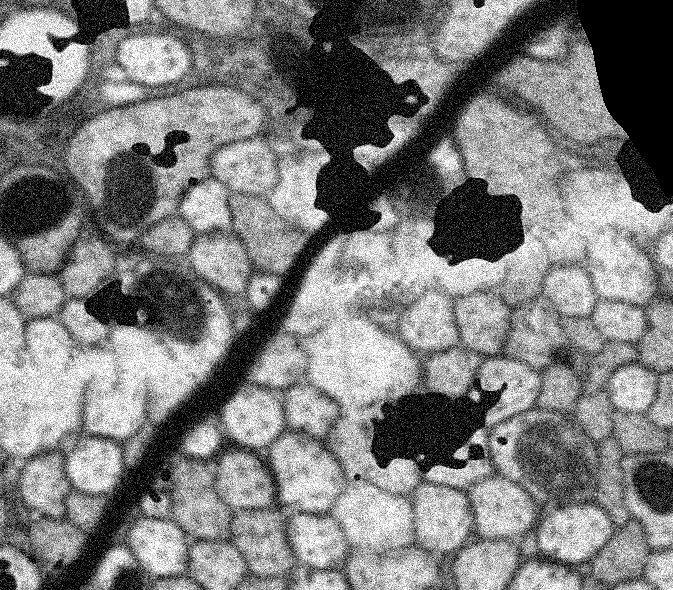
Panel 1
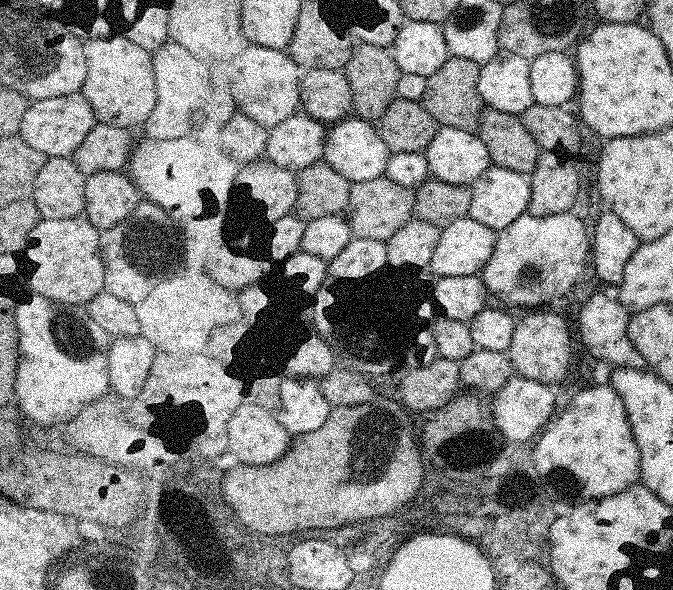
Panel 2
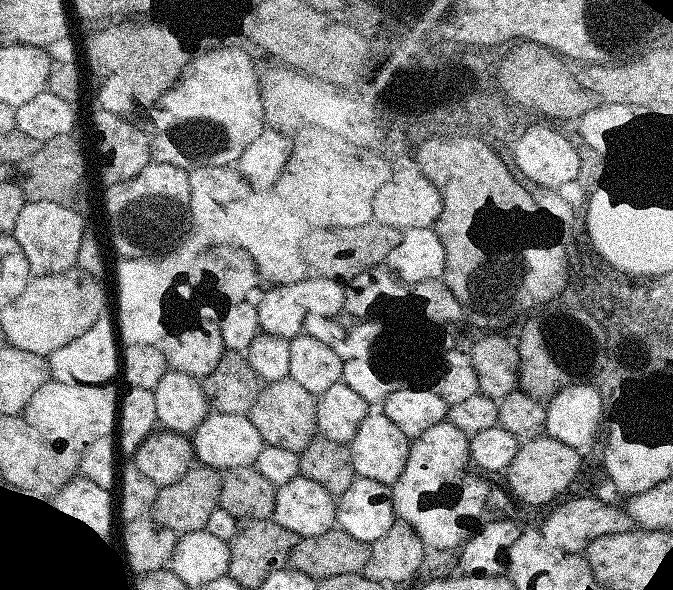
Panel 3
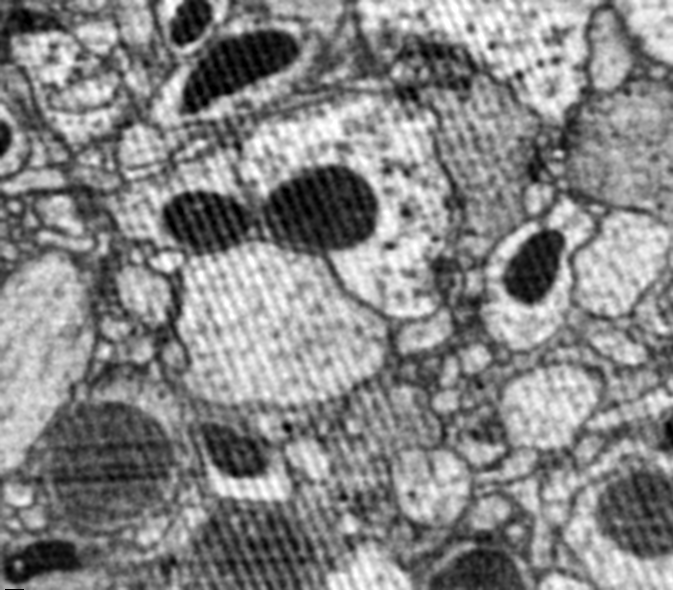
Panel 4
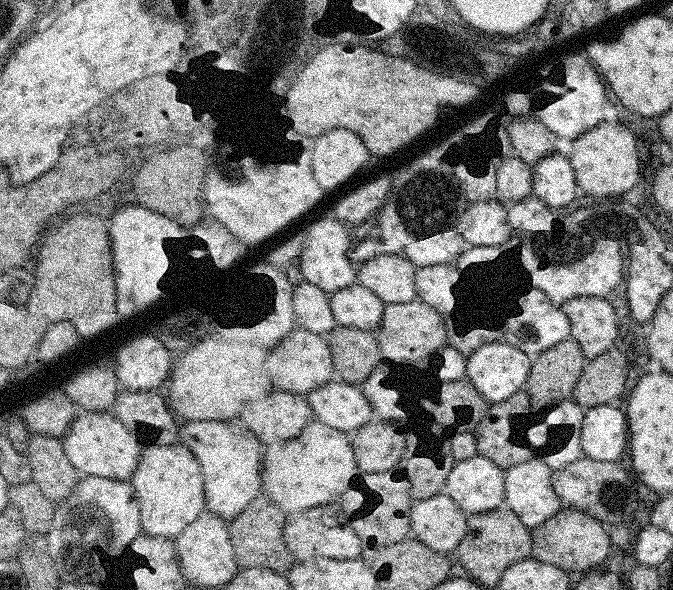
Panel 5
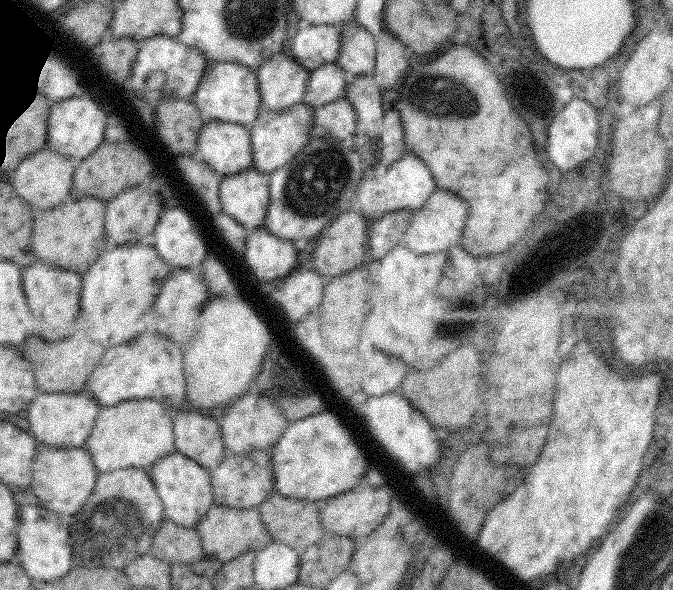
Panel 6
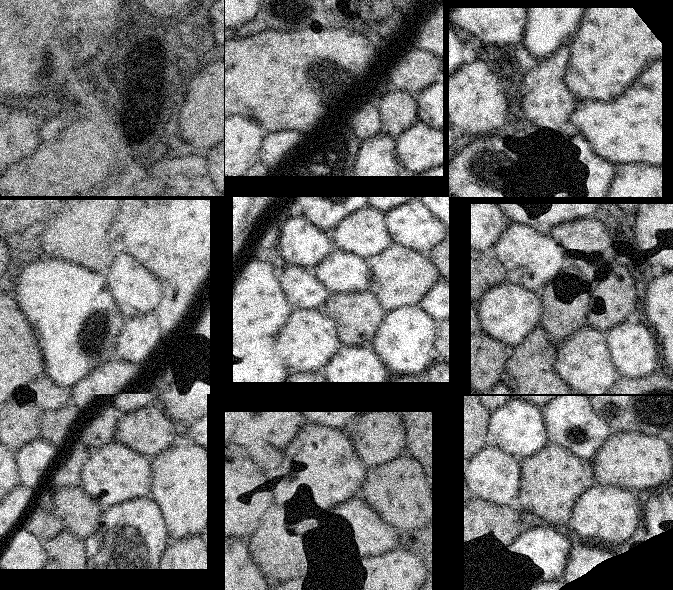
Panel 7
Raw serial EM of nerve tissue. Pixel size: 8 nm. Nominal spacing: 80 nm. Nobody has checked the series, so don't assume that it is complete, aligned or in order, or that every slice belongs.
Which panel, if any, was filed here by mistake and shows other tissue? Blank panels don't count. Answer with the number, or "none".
4

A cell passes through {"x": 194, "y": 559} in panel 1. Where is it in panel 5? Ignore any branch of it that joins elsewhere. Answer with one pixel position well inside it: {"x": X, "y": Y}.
{"x": 440, "y": 523}

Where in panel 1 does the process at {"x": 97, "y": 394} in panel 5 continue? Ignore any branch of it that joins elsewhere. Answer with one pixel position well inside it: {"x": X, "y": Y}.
{"x": 485, "y": 321}

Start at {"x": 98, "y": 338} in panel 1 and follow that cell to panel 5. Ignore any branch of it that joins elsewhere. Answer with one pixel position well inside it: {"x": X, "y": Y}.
{"x": 515, "y": 180}

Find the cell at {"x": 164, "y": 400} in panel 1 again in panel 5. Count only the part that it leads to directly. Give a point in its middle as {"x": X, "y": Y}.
{"x": 443, "y": 287}

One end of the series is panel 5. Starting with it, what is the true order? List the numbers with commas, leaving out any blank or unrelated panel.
5, 6, 7, 2, 3, 1

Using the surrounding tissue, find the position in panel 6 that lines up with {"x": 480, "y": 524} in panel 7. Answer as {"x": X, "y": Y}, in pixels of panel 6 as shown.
{"x": 9, "y": 217}

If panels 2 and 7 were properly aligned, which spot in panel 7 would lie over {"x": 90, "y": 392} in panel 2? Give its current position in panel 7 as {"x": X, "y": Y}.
{"x": 88, "y": 271}

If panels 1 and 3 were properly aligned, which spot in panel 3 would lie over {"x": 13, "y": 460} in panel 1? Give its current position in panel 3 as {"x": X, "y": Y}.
{"x": 436, "y": 552}

